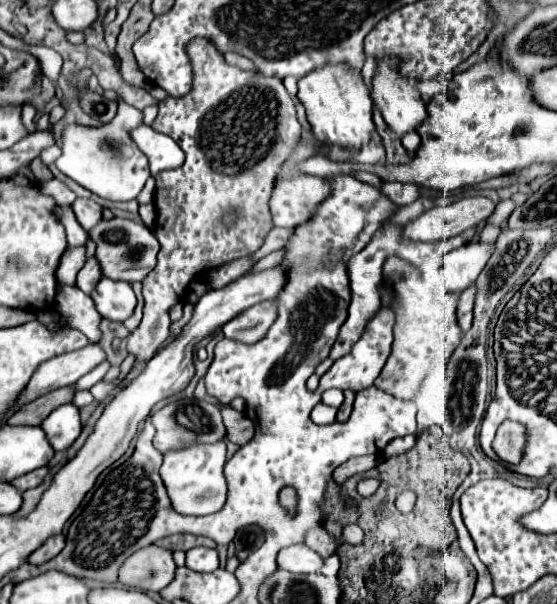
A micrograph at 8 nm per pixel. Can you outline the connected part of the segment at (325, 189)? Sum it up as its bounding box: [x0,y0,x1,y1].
[270,177,330,229]

